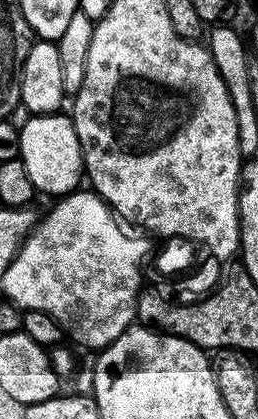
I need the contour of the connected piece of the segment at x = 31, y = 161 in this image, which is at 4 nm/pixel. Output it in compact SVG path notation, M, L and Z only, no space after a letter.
M33 115L21 130L21 155L19 160L27 167L31 183L38 194L50 193L53 199L60 199L76 190L83 181L83 158L81 144L72 120L62 115Z

